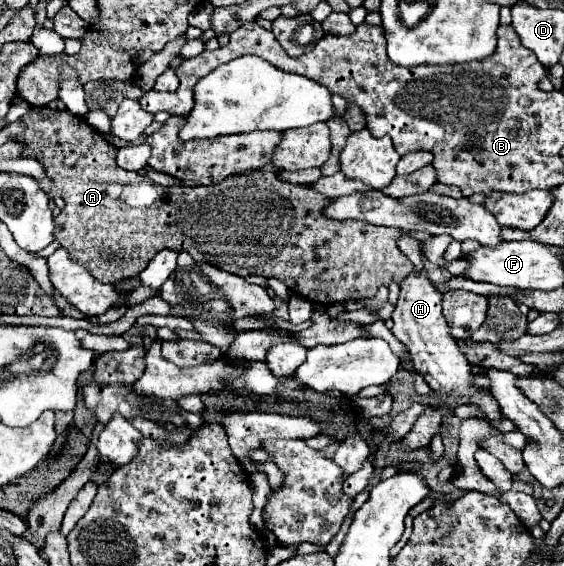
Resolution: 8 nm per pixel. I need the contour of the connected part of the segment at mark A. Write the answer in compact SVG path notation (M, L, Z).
M33 108L29 114L25 114L21 120L25 120L27 124L27 130L17 138L19 142L25 144L25 150L23 150L23 156L29 156L29 158L37 158L45 172L47 172L47 180L39 182L41 188L49 194L49 198L63 198L65 200L65 208L61 210L61 214L55 218L55 240L69 252L71 260L85 266L91 276L95 276L99 282L105 282L105 284L115 284L117 280L123 280L123 278L133 278L137 276L139 272L145 270L145 266L151 262L151 258L163 250L163 248L171 248L171 250L187 250L195 260L203 260L203 262L211 262L213 266L225 270L225 272L231 272L231 274L237 274L241 278L247 278L247 276L267 276L267 278L277 278L281 280L291 292L315 302L315 304L321 304L321 306L331 306L331 304L337 304L337 302L347 302L347 300L367 300L367 298L373 298L377 294L377 288L381 284L389 284L391 280L397 280L401 282L411 270L413 270L413 264L411 260L399 250L397 242L399 238L403 238L407 232L405 230L399 230L399 228L383 228L383 226L373 226L373 224L365 224L365 222L337 222L337 220L329 220L323 216L323 208L325 204L329 202L329 198L317 194L315 190L309 190L305 186L299 186L299 184L291 184L291 182L283 182L279 180L273 172L251 172L251 174L243 174L243 176L231 176L231 178L225 178L223 182L219 184L211 184L211 186L195 186L195 188L189 188L189 186L159 186L155 184L147 174L139 174L139 172L127 172L123 168L117 166L115 162L115 154L117 154L117 148L113 144L109 144L93 126L89 126L85 122L85 118L81 116L75 116L71 114L69 110L63 110L63 112L55 112L55 110L47 110L47 108Z

